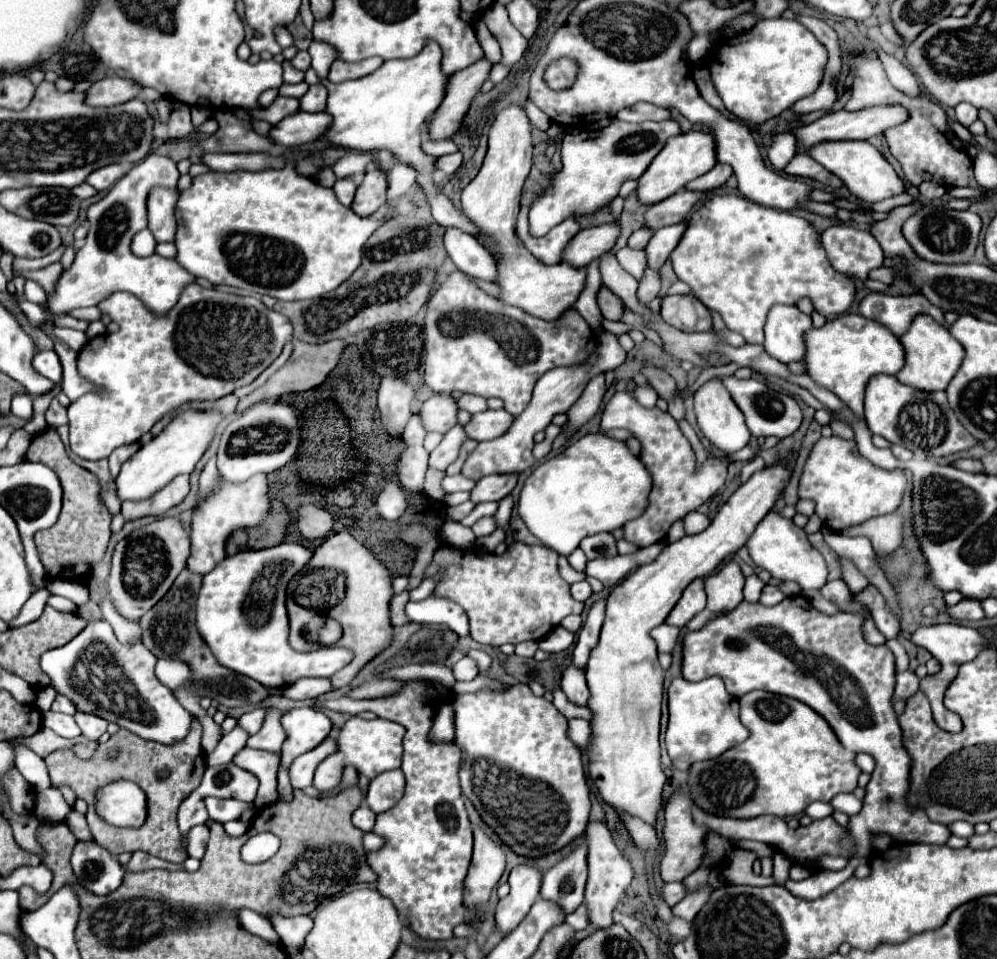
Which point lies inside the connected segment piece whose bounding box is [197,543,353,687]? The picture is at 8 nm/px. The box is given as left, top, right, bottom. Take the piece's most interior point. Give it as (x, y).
(241, 615)

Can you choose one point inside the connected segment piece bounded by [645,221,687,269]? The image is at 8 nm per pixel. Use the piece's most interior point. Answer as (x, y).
(665, 240)

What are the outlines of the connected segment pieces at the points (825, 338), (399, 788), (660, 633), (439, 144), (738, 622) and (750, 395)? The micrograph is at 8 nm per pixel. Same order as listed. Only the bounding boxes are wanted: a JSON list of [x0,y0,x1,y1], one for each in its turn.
[[805,315,905,417],[367,769,405,813],[653,623,679,653],[421,141,457,157],[683,595,951,857],[721,375,801,439]]

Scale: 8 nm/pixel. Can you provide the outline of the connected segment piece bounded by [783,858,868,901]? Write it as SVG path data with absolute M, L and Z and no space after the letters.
M852 858L848 861L847 867L843 871L817 871L813 873L809 879L805 881L793 881L787 879L783 885L795 893L801 899L813 901L817 897L823 897L827 893L831 893L833 889L837 889L843 881L847 881L859 865L867 864L867 858Z

